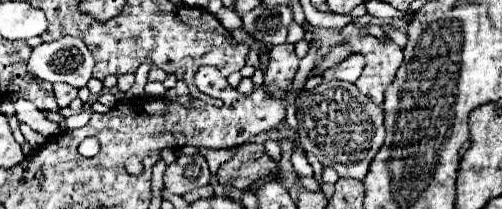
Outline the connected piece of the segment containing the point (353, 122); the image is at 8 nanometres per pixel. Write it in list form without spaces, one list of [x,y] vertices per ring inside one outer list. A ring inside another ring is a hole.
[[[330,80],[322,82],[312,90],[302,90],[296,104],[296,120],[298,120],[298,134],[300,144],[306,154],[314,154],[322,166],[334,168],[340,178],[356,178],[362,180],[368,174],[370,162],[380,150],[384,142],[384,112],[378,108],[372,100],[368,100],[364,94],[358,92],[358,88],[344,80]]]

